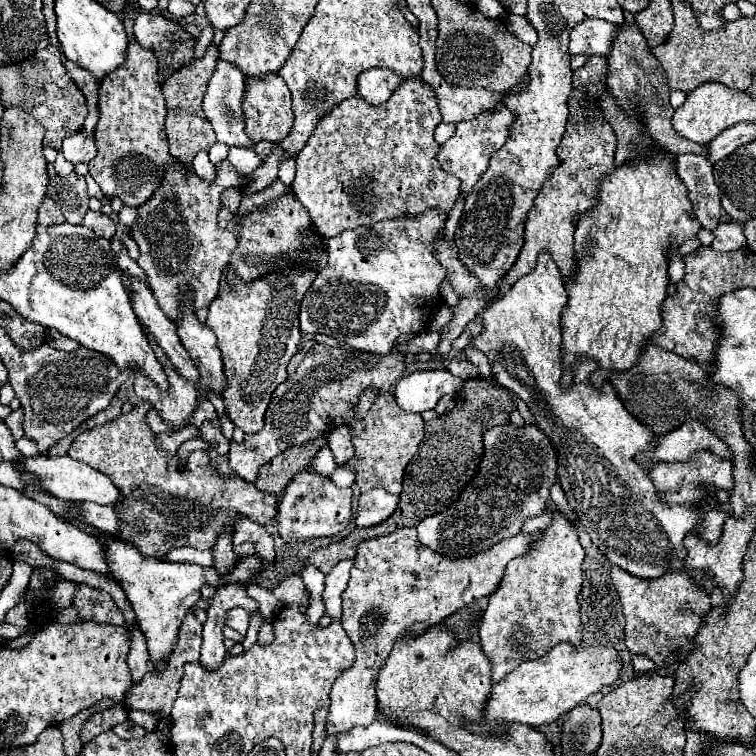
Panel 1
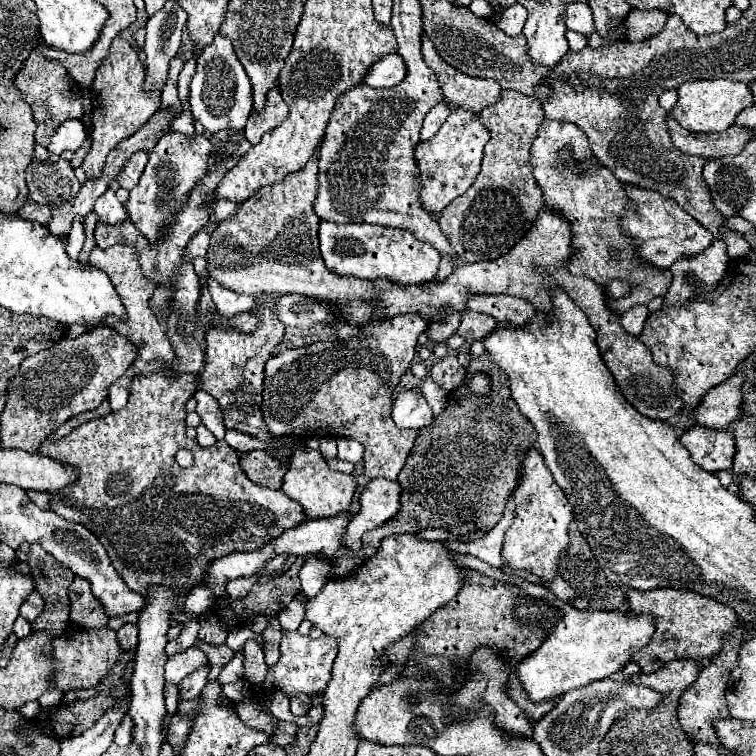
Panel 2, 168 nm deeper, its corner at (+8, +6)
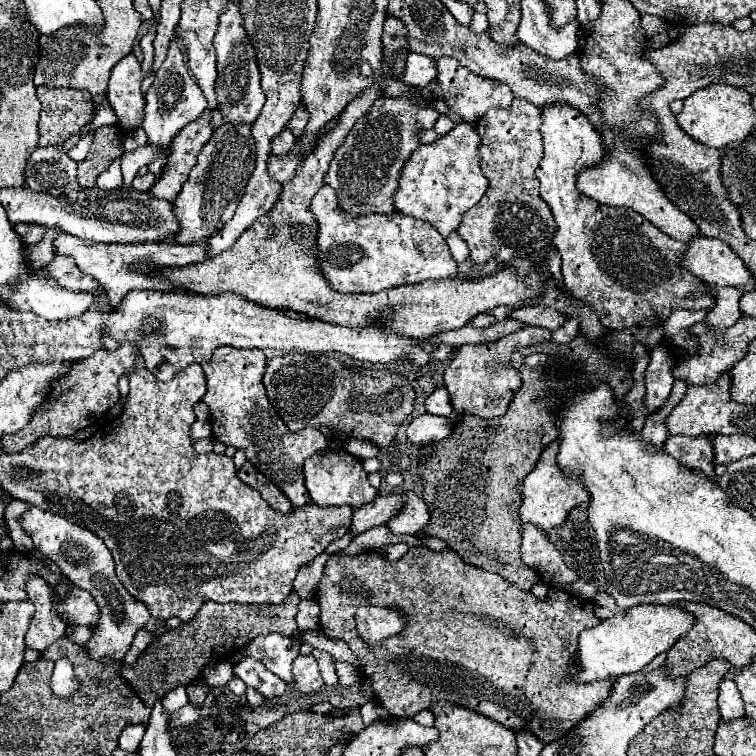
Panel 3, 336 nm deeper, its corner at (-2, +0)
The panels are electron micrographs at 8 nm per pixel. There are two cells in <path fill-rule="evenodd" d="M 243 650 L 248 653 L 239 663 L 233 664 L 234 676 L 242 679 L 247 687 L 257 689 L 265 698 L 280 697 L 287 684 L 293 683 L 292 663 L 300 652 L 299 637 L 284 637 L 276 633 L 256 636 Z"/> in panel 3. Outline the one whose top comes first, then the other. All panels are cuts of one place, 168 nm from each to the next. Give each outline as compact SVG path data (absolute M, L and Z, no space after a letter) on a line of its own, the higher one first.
M276 633L256 636L243 650L264 662L264 666L285 683L293 683L292 663L301 653L298 636L284 637Z
M244 657L239 663L233 664L234 676L242 679L247 687L257 689L265 698L280 697L287 689L280 677L274 675L264 666L264 662L254 657Z

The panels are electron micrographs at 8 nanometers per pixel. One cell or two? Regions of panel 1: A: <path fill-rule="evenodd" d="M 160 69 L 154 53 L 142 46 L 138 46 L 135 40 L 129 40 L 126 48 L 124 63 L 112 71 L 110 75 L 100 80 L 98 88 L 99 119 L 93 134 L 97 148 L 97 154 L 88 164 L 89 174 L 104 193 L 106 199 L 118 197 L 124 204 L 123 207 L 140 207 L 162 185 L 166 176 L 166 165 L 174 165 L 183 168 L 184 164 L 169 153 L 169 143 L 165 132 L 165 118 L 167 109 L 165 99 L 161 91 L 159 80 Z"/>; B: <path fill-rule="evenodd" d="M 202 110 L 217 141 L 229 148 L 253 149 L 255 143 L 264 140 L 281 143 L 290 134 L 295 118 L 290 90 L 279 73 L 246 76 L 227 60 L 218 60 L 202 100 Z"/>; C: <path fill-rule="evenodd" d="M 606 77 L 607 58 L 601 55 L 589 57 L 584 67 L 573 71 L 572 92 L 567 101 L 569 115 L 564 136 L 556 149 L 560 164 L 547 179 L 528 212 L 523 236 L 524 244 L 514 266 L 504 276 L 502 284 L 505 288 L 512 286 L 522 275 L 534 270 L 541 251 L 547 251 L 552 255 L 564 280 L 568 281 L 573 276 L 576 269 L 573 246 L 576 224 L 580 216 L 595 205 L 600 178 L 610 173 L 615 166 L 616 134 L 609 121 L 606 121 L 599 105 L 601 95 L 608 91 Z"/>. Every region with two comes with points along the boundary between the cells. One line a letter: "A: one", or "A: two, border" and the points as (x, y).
A: one
B: two, border (247, 76), (244, 79), (240, 107), (244, 132), (254, 143)
C: one

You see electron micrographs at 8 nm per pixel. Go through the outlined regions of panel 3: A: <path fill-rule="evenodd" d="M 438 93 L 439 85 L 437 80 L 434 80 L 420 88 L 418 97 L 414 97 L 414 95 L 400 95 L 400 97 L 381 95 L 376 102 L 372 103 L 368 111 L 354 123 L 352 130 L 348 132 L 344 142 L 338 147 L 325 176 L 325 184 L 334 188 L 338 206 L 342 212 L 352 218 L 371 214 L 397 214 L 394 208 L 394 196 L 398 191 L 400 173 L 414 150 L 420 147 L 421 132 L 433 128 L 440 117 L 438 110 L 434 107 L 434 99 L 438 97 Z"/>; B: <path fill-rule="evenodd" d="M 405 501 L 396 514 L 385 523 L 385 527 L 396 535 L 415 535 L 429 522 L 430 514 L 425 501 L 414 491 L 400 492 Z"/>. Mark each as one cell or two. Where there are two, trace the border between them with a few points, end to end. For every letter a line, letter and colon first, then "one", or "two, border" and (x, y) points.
A: one
B: one

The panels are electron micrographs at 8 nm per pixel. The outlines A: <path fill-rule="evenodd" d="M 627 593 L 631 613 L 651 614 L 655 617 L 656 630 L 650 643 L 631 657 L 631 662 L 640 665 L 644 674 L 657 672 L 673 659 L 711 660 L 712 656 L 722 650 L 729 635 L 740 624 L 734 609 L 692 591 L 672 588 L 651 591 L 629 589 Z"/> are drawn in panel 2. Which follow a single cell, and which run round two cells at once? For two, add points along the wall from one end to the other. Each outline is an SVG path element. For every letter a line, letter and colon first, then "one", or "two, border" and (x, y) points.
A: one

